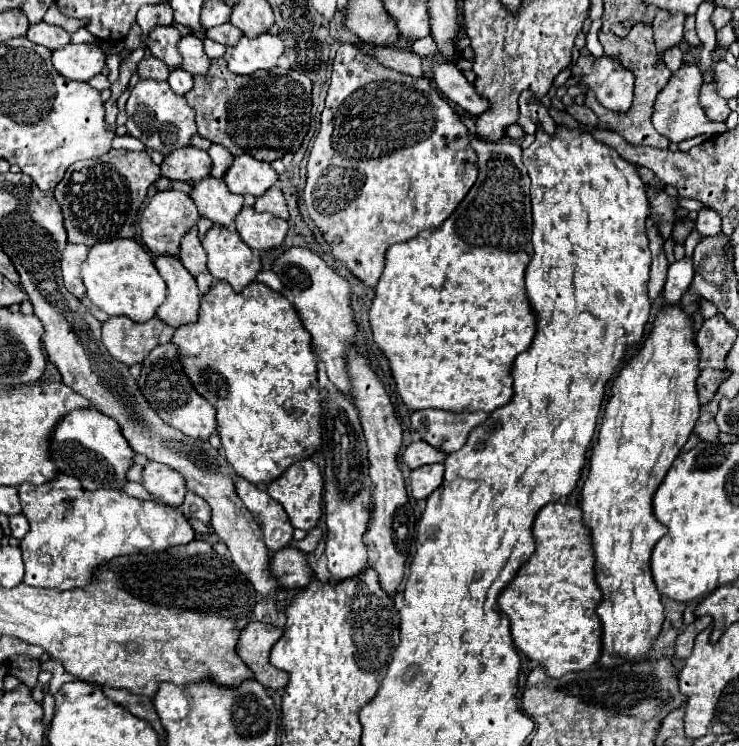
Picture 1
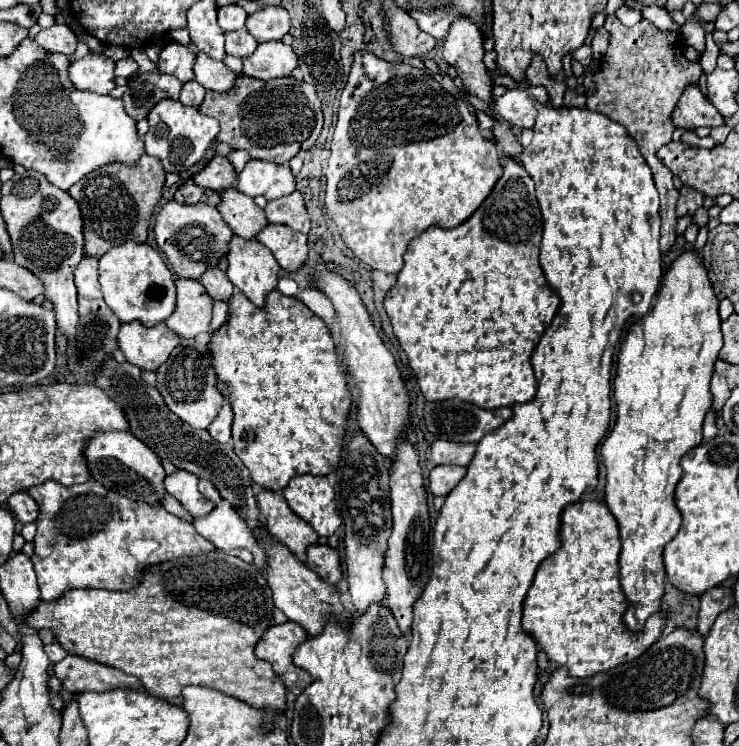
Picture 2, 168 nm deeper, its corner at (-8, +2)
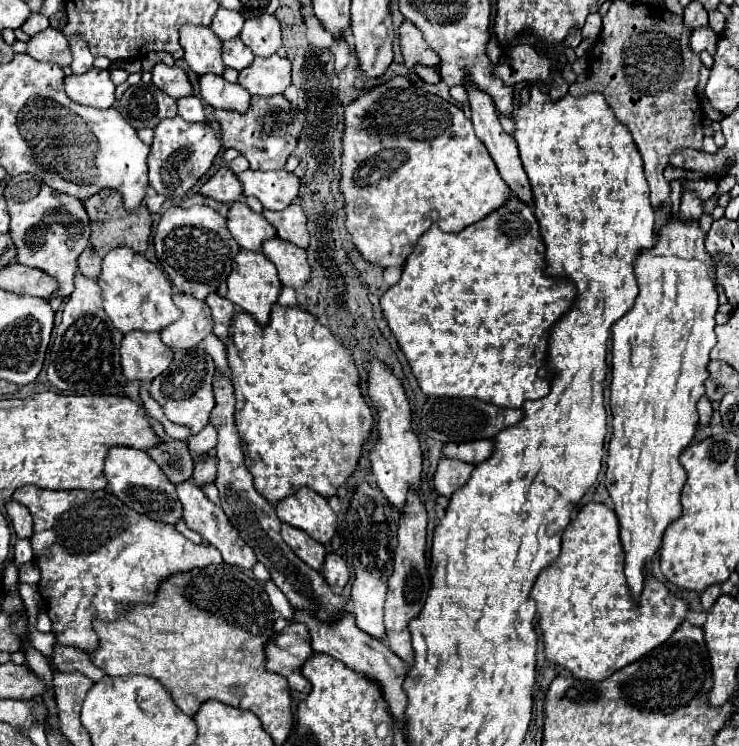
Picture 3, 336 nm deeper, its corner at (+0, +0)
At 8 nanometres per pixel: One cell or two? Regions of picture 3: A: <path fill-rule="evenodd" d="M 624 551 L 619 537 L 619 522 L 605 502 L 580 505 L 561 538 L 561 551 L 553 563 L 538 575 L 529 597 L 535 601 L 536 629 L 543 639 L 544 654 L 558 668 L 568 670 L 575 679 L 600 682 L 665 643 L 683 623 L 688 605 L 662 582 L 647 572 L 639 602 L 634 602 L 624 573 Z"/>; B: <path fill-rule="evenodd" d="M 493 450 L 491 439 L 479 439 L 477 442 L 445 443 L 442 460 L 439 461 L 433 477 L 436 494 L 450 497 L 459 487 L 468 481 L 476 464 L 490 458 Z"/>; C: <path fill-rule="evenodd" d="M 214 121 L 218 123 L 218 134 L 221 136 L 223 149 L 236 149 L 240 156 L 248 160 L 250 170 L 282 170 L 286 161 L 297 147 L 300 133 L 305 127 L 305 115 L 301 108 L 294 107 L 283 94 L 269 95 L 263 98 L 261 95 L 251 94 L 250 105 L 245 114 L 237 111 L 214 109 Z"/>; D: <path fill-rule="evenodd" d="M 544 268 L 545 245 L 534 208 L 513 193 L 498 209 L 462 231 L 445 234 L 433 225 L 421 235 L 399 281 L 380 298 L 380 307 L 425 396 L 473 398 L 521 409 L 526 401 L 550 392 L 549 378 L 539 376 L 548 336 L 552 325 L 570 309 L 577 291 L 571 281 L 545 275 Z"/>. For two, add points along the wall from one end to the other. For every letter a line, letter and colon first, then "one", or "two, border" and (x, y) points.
A: one
B: two, border (442, 458), (458, 458), (474, 465)
C: one
D: one

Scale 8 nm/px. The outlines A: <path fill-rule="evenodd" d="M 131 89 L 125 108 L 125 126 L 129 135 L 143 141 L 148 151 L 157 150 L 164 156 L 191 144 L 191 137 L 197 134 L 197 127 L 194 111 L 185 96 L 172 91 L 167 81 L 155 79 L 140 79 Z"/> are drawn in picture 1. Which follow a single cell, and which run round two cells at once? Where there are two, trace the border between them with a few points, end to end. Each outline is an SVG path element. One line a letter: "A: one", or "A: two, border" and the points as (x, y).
A: one

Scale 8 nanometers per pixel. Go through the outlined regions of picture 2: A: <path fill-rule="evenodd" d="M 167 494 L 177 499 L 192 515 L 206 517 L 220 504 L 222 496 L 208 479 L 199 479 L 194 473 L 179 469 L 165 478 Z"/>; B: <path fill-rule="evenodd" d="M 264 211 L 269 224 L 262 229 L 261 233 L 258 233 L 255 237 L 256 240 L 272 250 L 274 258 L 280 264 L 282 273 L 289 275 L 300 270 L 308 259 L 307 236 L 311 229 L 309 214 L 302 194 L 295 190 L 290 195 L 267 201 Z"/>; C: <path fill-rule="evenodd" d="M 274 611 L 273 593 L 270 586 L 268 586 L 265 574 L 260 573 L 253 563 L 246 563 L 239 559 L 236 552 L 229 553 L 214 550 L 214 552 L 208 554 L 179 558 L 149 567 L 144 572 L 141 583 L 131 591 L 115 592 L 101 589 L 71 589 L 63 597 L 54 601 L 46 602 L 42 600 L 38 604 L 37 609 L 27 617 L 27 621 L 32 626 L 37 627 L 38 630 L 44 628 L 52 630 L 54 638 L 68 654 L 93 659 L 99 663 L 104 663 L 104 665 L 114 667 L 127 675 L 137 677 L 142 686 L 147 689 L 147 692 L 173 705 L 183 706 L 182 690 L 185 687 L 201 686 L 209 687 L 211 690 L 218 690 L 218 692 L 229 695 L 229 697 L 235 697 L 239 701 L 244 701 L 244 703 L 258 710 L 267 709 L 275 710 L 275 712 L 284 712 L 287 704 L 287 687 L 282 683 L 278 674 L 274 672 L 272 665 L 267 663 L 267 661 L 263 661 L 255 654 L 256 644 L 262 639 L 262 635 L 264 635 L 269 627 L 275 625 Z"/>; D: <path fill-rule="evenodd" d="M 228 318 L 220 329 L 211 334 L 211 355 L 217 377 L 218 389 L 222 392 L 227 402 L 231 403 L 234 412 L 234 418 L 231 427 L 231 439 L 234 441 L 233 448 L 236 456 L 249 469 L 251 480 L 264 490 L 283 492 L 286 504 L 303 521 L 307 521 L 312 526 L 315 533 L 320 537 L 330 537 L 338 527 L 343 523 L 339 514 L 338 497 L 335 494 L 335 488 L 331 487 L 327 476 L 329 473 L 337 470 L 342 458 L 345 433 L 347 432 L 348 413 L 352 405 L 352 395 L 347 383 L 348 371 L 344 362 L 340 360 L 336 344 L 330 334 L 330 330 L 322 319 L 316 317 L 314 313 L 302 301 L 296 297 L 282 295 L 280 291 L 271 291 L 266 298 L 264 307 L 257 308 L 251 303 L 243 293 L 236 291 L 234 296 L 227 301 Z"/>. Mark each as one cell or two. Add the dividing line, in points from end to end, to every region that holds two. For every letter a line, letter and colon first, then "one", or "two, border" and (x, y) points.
A: two, border (199, 479), (198, 489), (214, 506)
B: two, border (269, 223), (284, 224), (306, 236)
C: one
D: two, border (326, 477), (308, 473), (297, 474), (287, 483), (283, 491)

